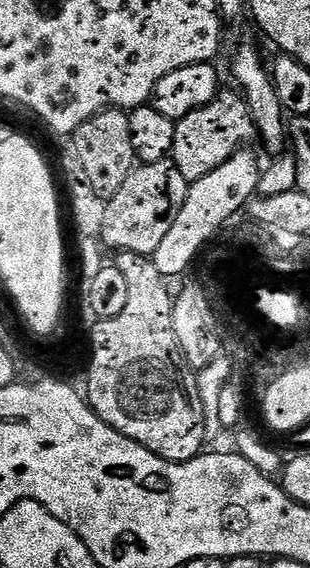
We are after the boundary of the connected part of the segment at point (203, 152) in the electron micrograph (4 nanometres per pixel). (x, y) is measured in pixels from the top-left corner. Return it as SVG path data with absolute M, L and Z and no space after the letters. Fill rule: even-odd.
M223 91L213 99L213 103L185 115L178 121L170 160L175 162L177 171L181 171L181 175L185 175L189 183L203 181L210 178L215 169L221 167L221 163L240 152L246 146L243 145L246 141L255 141L256 137L254 121L243 94L239 91Z

